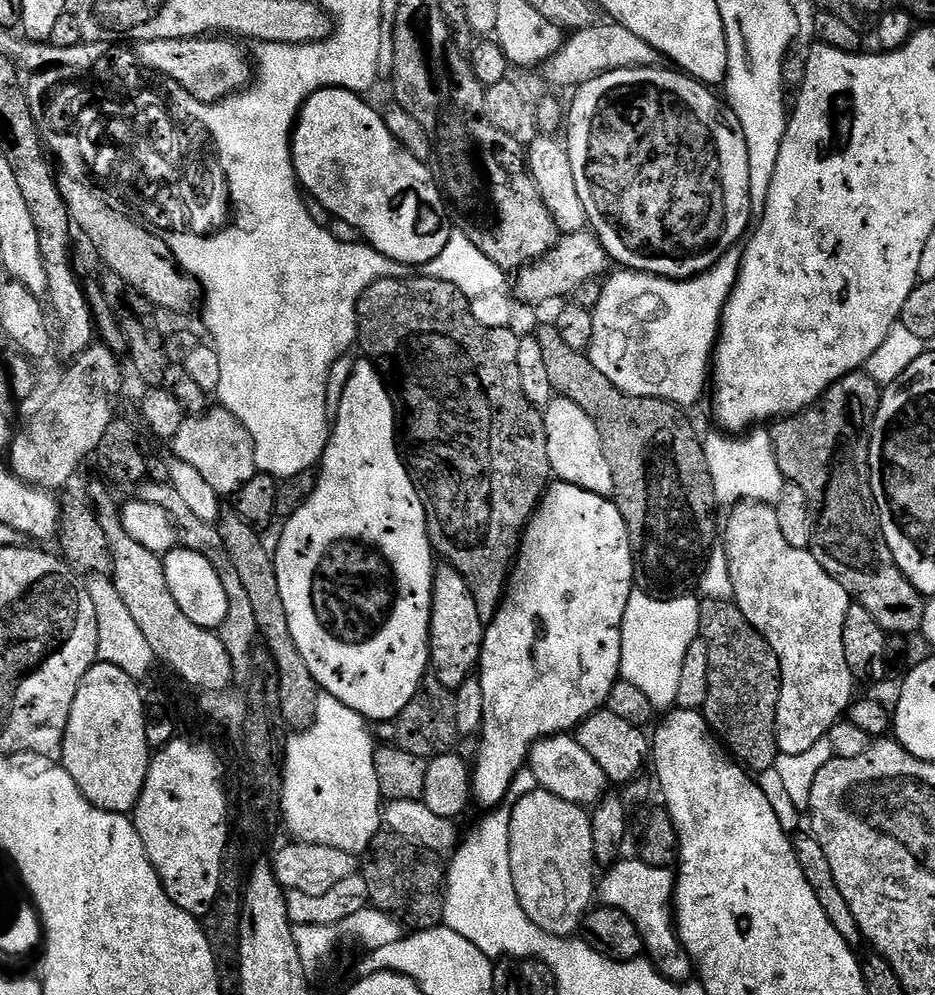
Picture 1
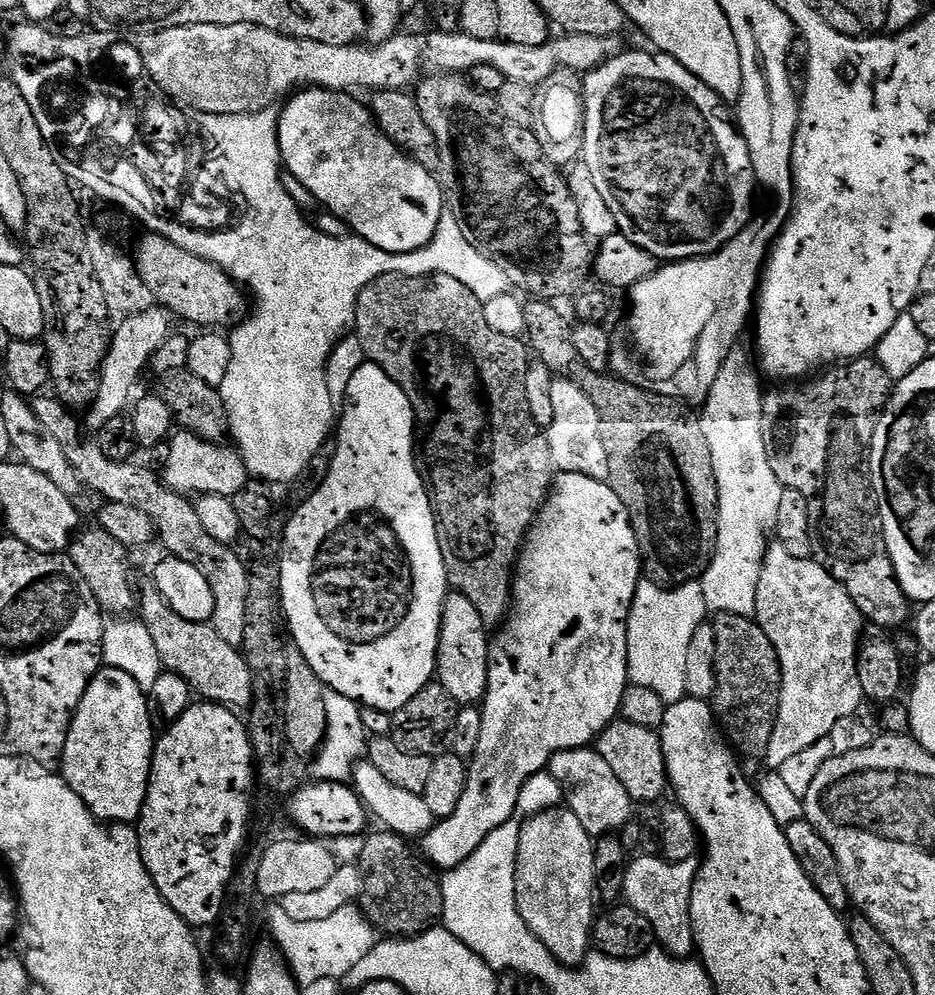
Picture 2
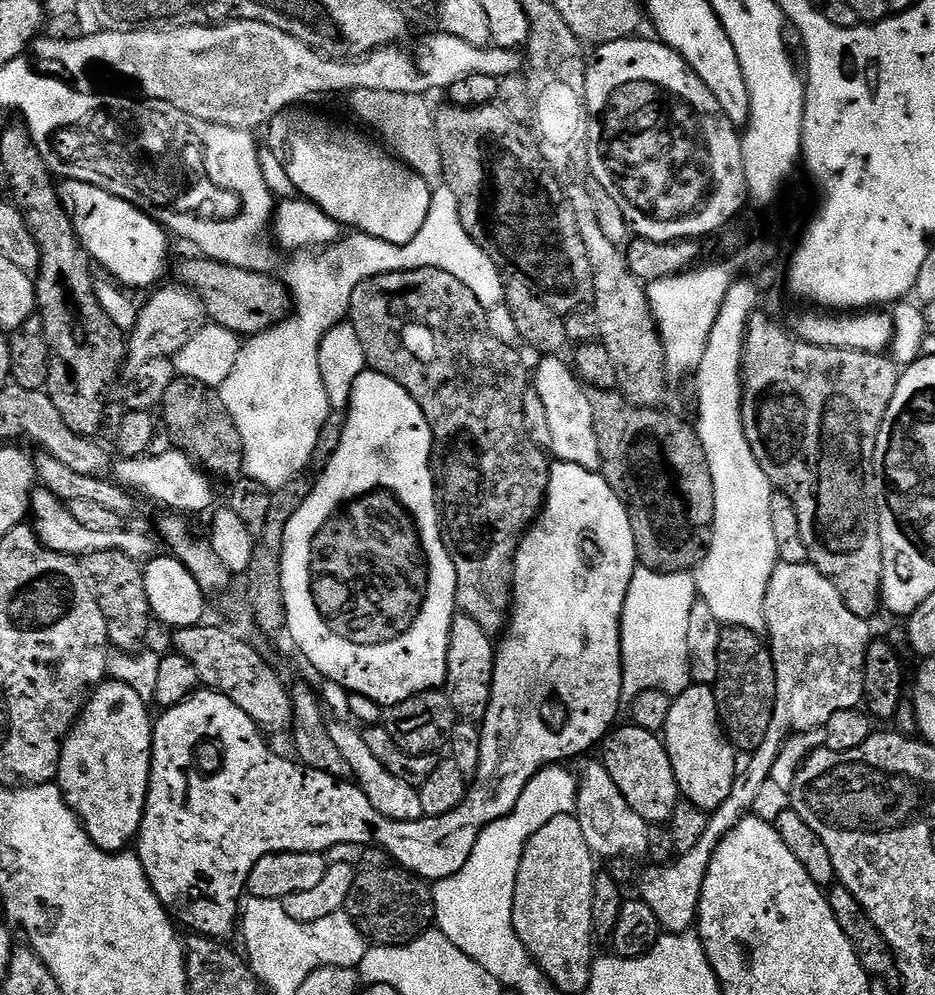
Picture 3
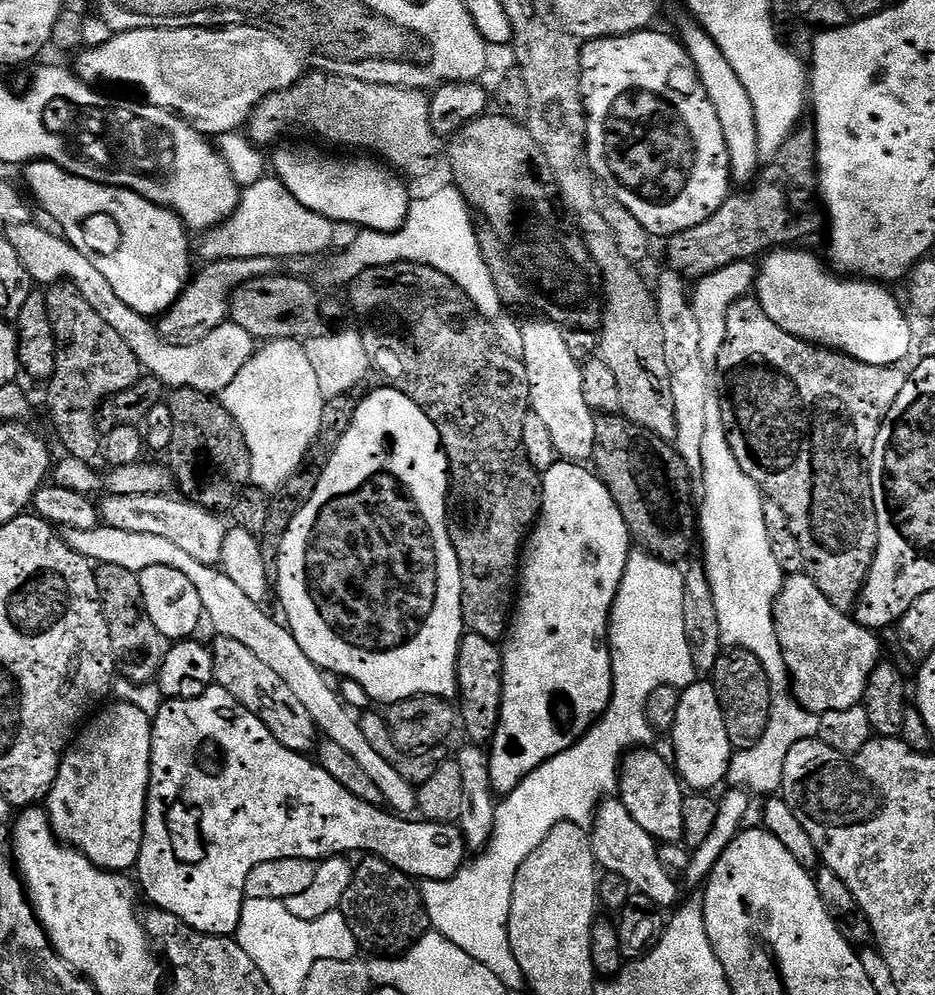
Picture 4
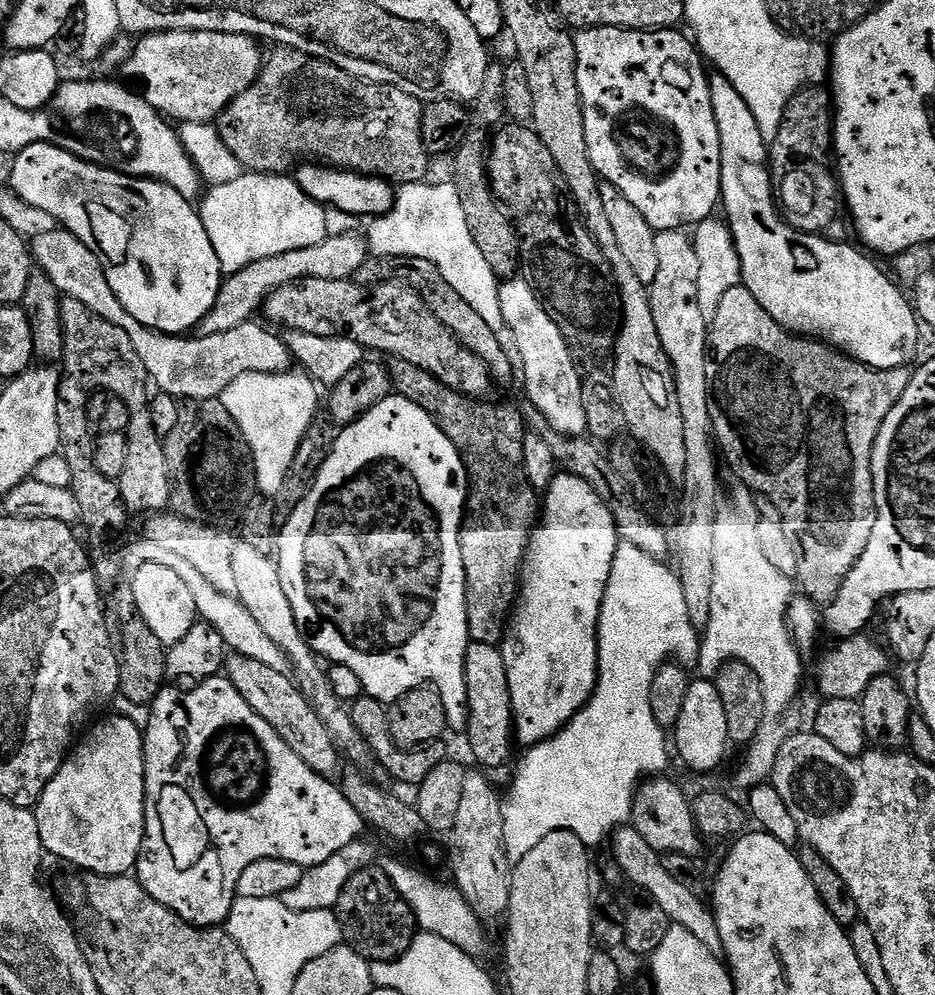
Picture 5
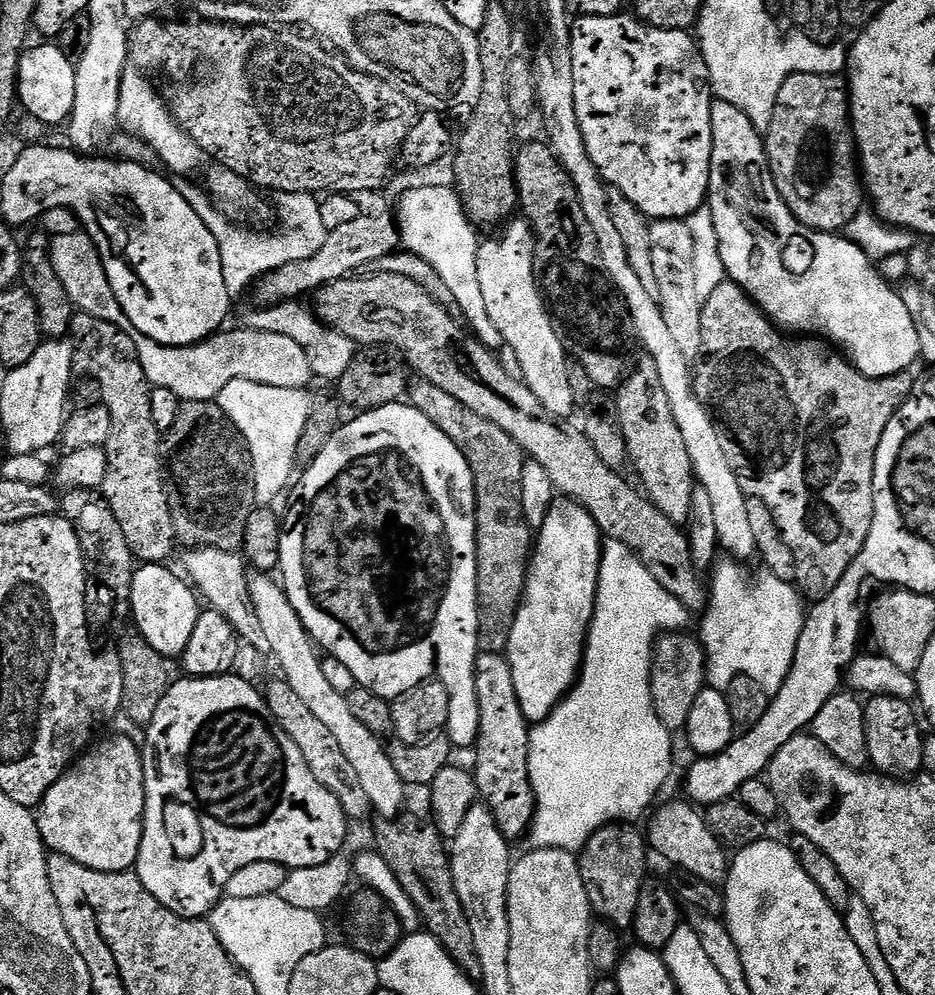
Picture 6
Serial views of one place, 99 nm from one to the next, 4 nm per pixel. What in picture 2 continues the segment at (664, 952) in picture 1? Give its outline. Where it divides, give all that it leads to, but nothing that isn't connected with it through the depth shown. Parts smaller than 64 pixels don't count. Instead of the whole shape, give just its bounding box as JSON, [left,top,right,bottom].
[623,854,697,960]

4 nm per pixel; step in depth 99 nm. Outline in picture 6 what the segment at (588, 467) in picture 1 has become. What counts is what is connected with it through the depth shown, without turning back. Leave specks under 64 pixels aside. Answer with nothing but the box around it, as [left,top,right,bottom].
[478,218,576,418]

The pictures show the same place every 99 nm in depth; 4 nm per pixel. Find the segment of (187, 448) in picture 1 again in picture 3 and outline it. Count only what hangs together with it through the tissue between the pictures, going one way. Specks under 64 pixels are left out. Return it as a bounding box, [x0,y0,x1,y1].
[112,448,214,516]

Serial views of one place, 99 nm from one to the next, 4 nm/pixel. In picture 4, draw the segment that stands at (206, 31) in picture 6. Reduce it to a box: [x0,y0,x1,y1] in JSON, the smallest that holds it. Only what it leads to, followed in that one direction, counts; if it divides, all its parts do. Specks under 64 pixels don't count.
[246,70,442,177]

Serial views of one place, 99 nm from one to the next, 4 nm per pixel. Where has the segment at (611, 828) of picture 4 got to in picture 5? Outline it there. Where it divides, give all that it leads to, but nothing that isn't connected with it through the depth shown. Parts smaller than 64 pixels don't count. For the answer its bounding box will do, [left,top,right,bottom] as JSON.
[610,826,723,957]

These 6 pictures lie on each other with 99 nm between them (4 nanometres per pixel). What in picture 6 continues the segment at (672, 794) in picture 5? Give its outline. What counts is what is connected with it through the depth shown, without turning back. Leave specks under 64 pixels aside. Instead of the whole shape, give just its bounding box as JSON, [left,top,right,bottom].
[646,800,729,886]

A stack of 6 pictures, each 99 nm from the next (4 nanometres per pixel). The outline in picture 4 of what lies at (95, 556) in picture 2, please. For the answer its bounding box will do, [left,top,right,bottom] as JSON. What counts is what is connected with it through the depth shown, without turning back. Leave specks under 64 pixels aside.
[95,564,170,684]

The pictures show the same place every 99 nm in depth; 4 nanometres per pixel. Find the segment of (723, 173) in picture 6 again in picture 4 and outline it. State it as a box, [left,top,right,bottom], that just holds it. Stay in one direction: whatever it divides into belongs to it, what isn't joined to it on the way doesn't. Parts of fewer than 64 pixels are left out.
[682,22,914,366]

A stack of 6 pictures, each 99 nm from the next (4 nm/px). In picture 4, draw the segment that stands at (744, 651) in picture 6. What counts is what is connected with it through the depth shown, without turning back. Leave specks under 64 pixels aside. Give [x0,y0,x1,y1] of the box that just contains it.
[698,418,820,798]

